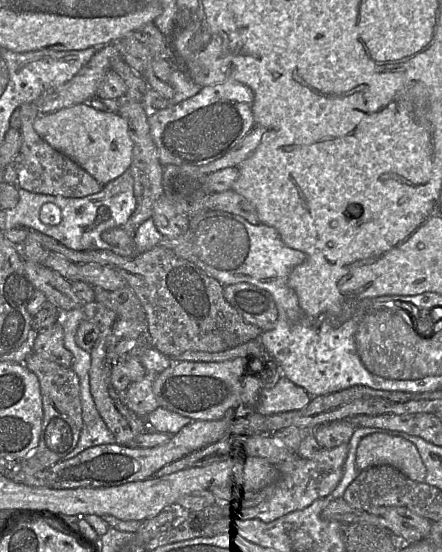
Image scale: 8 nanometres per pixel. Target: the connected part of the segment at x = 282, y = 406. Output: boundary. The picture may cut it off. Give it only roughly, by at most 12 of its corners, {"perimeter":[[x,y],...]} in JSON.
{"perimeter":[[284,376],[265,392],[260,408],[281,414],[312,398]]}

